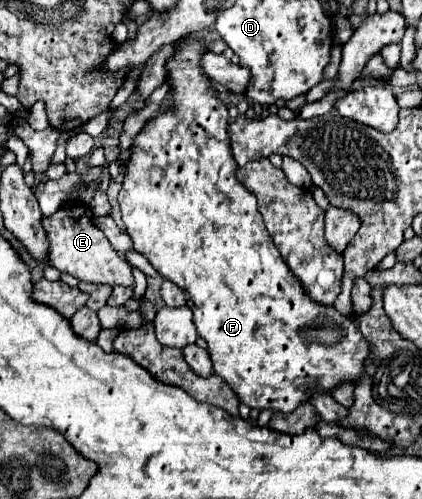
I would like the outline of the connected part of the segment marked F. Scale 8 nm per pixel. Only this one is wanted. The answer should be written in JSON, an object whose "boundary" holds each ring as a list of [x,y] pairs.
{"boundary":[[[180,40],[180,42],[176,42],[174,56],[166,62],[166,68],[168,68],[166,82],[170,84],[170,108],[166,112],[162,112],[160,116],[156,116],[154,120],[148,120],[146,126],[136,134],[134,144],[130,148],[130,160],[128,160],[126,170],[124,170],[124,182],[122,182],[122,190],[118,194],[118,204],[122,208],[122,220],[126,224],[126,234],[134,242],[134,250],[144,254],[150,260],[150,264],[164,278],[178,284],[186,292],[186,298],[192,302],[190,310],[194,312],[194,324],[198,328],[198,334],[208,342],[208,354],[210,354],[214,372],[218,376],[222,376],[226,380],[226,384],[230,384],[230,388],[236,392],[236,396],[240,398],[242,404],[246,404],[250,408],[258,408],[258,410],[270,408],[276,412],[278,410],[280,412],[292,412],[302,402],[306,402],[318,388],[330,392],[342,380],[354,382],[362,372],[364,358],[368,356],[368,342],[362,338],[354,320],[350,320],[348,316],[342,316],[332,306],[330,308],[320,306],[306,296],[306,292],[302,290],[302,284],[290,272],[290,268],[282,260],[278,248],[274,246],[270,234],[266,232],[266,226],[264,226],[262,216],[260,216],[258,206],[256,206],[256,198],[236,180],[238,164],[236,164],[232,150],[230,150],[228,108],[220,100],[220,92],[212,86],[212,80],[204,76],[204,70],[200,66],[200,60],[202,60],[206,50],[208,48],[206,48],[204,40]]]}

